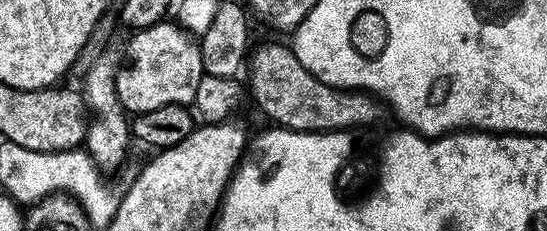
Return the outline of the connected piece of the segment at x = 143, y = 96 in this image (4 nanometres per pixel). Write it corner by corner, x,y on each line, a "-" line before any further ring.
165,21
137,31
131,37
128,48
123,48
116,78
118,97
125,112
162,109
162,105
171,103
191,104
198,93
198,81
205,75
197,36
188,34
175,21

